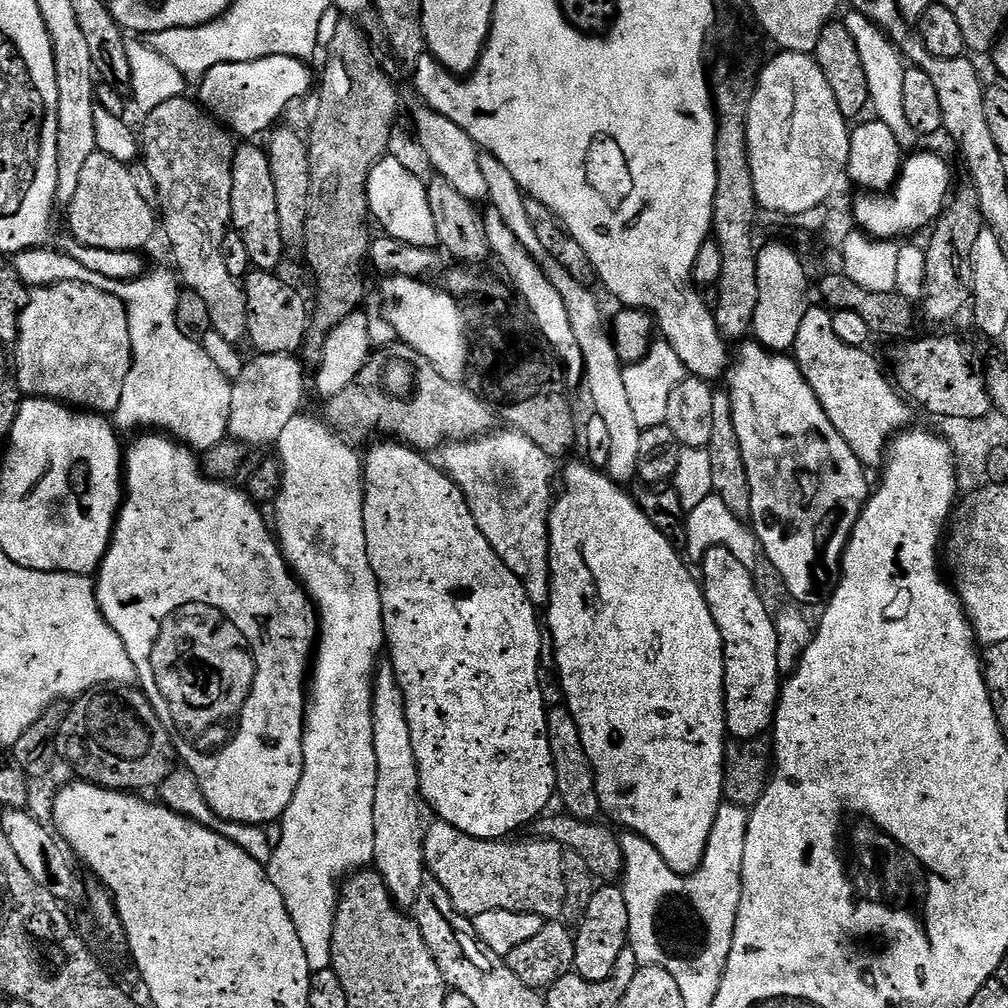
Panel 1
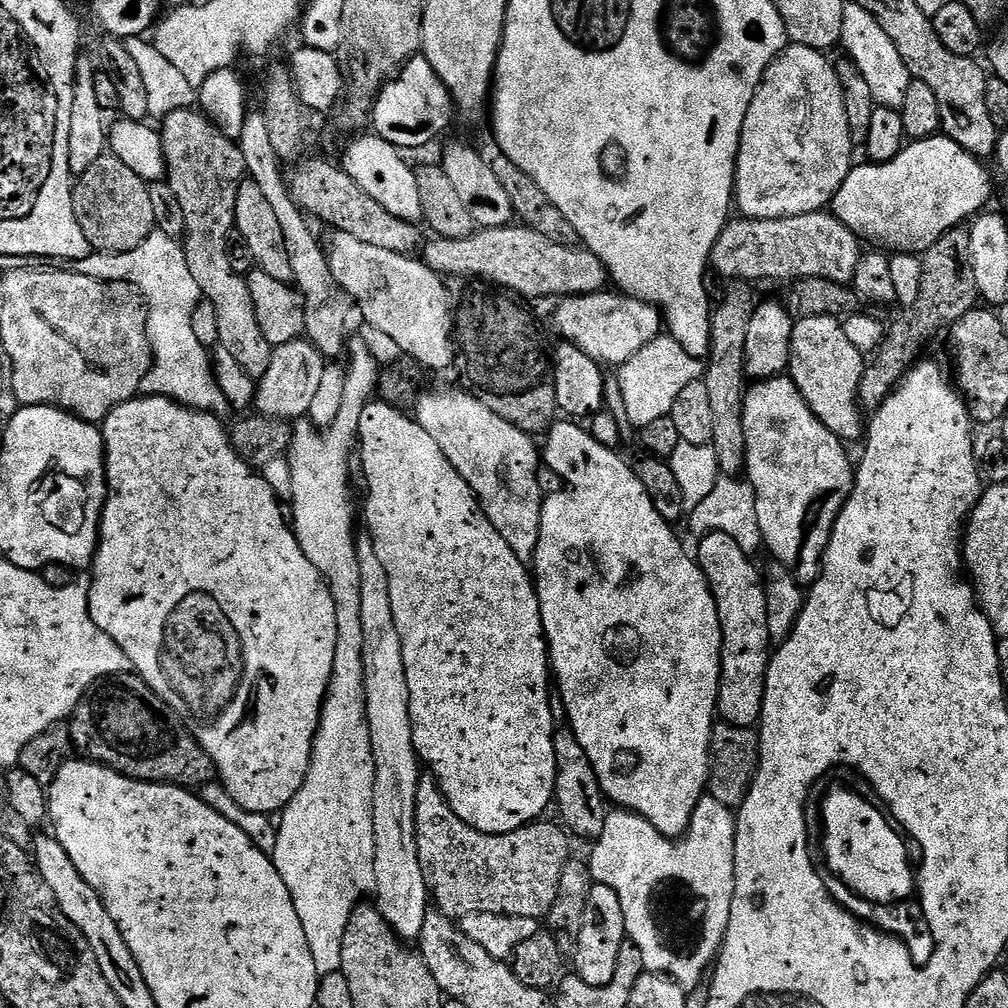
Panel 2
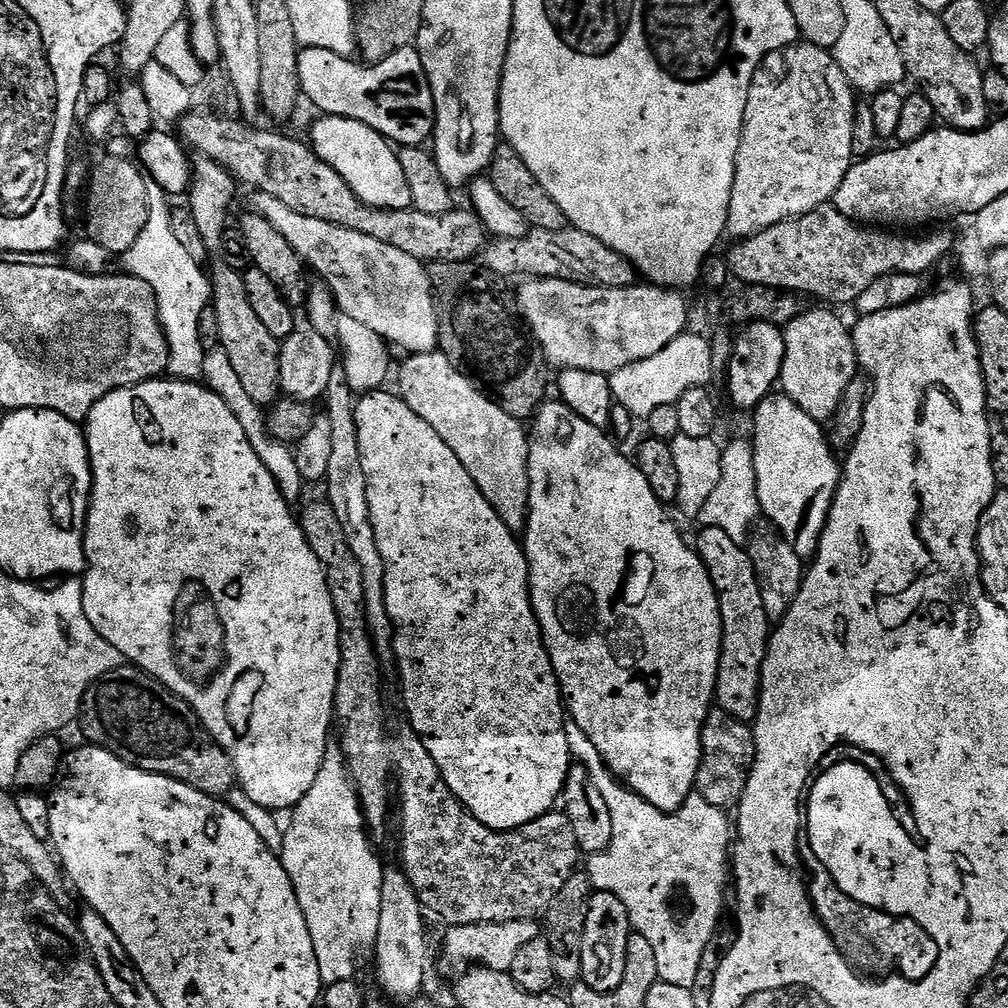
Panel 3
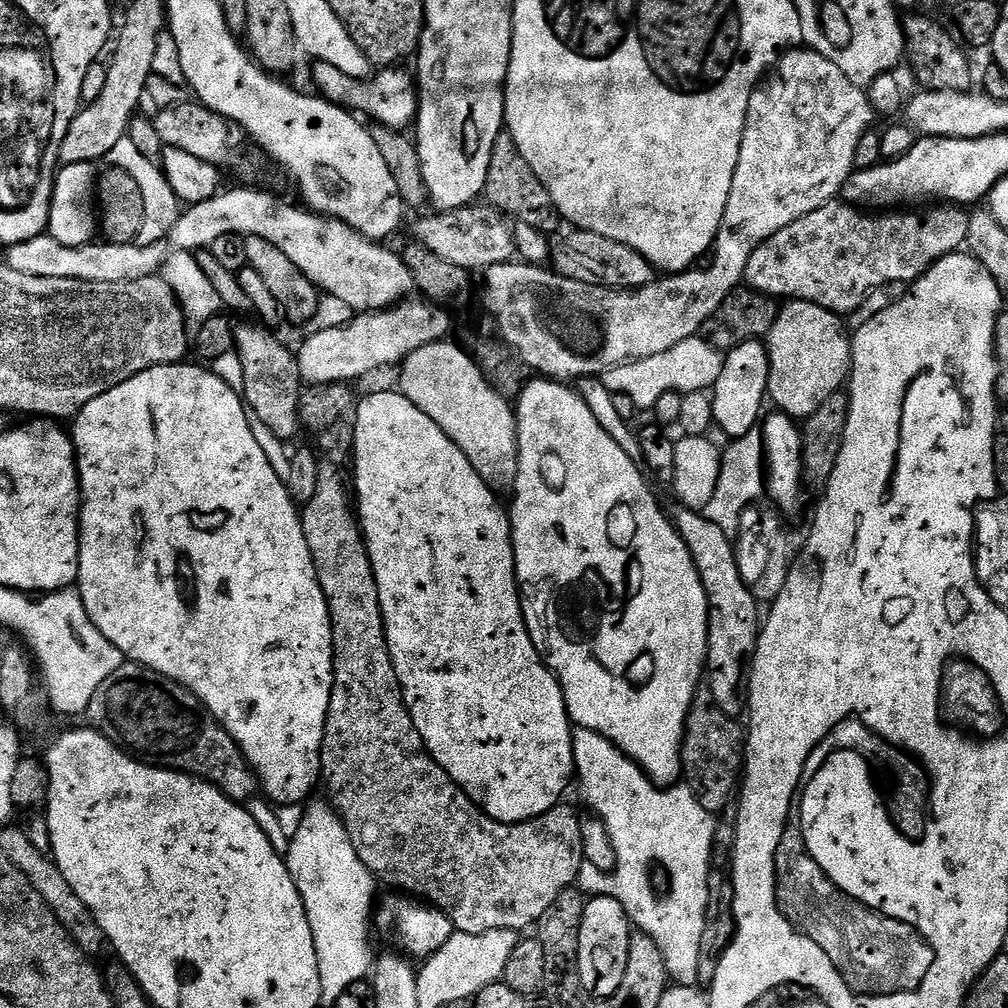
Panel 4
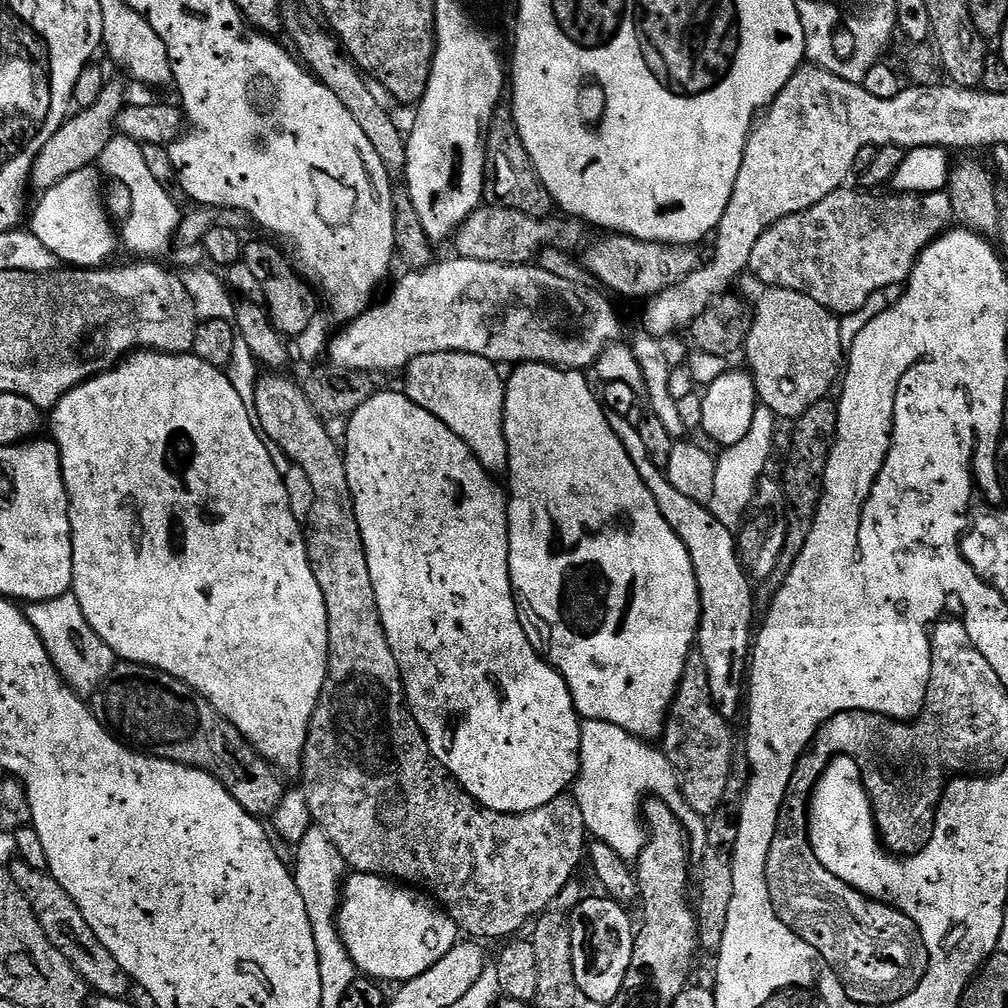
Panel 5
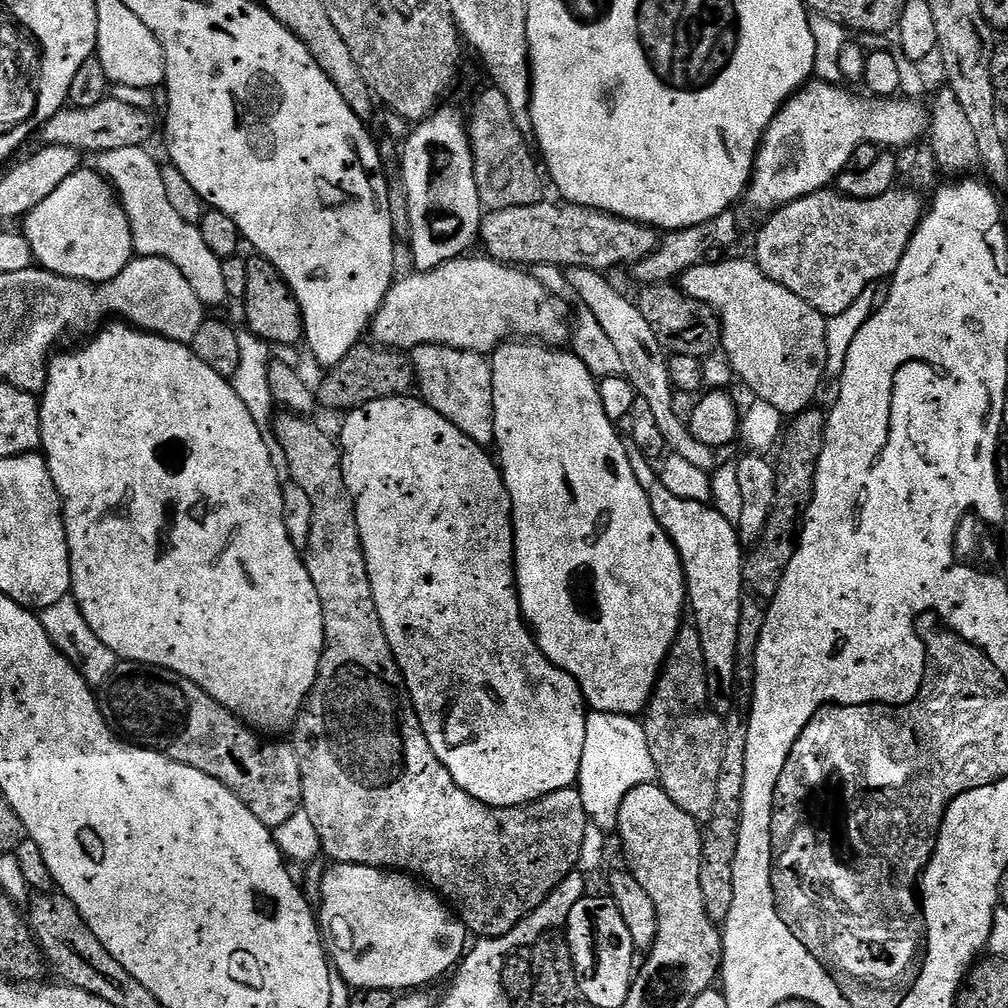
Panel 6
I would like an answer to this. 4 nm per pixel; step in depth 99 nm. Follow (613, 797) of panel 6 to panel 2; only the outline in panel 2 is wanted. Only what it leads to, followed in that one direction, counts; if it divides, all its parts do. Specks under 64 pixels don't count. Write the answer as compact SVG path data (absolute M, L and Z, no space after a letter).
M705 794L690 818L690 826L677 842L673 837L654 830L646 818L634 812L612 810L606 818L606 826L602 826L602 834L591 845L593 881L610 886L610 890L618 894L618 902L622 902L622 918L626 918L627 939L642 950L645 969L669 976L685 990L697 988L705 979L717 959L728 929L734 898L736 818L733 809L722 806L722 802Z

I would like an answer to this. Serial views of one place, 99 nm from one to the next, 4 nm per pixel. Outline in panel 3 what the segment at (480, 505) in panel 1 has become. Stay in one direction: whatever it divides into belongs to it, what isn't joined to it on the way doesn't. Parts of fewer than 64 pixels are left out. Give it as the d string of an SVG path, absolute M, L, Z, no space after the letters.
M439 350L418 352L405 360L408 361L398 368L400 399L410 406L410 410L414 410L414 414L418 414L418 418L430 422L446 446L458 454L458 462L466 466L470 478L474 478L478 490L488 499L490 506L494 506L498 518L509 531L523 533L528 523L530 439L525 425L499 408L495 400L481 391L459 367L456 369L451 355Z

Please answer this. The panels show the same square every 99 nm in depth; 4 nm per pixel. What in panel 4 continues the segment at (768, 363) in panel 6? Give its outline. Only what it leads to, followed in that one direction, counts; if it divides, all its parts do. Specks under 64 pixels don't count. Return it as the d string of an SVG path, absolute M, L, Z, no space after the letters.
M787 301L777 311L766 347L770 362L768 396L779 411L793 418L814 414L830 394L845 387L852 370L852 341L845 321L814 302Z

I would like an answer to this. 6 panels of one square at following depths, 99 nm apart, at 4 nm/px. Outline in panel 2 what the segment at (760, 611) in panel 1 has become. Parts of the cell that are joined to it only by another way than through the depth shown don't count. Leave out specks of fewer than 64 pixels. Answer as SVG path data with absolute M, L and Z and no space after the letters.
M709 532L699 541L700 549L694 552L695 559L706 574L708 584L716 599L716 609L722 630L722 650L720 651L720 693L716 699L718 716L725 724L733 724L739 728L755 729L760 722L762 702L766 690L766 674L770 659L770 633L766 626L766 594L761 569L752 565L753 557L730 538L730 534Z

